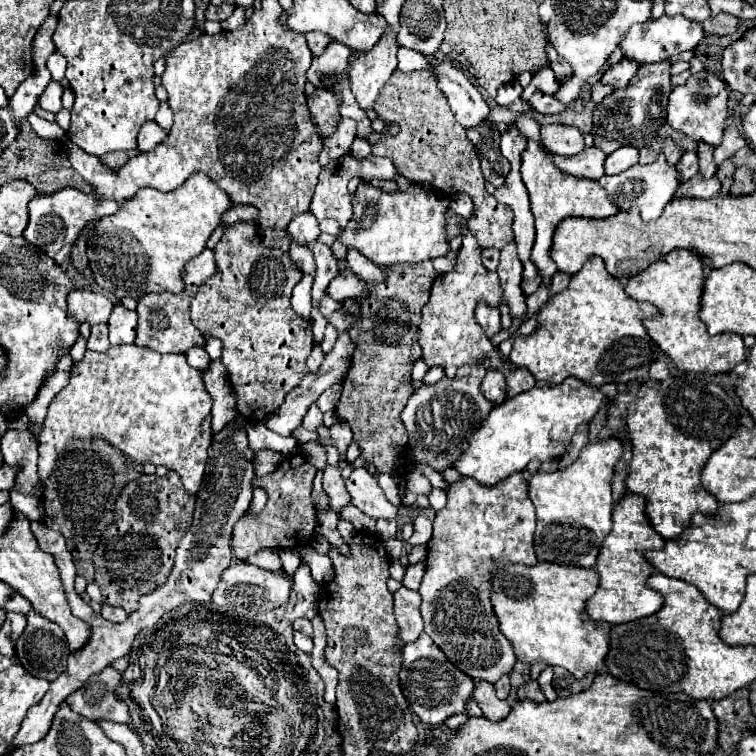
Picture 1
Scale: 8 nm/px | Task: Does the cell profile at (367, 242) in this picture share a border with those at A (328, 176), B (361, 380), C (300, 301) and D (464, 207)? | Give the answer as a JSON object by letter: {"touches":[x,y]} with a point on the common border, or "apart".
{"A":{"touches":[351,212]},"B":{"touches":[407,262]},"C":"apart","D":{"touches":[448,205]}}

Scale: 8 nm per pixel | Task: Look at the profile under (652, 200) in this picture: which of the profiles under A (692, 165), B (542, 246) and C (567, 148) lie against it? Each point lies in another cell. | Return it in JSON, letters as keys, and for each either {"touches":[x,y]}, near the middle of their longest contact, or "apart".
{"A":{"touches":[679,173]},"B":{"touches":[609,195]},"C":"apart"}

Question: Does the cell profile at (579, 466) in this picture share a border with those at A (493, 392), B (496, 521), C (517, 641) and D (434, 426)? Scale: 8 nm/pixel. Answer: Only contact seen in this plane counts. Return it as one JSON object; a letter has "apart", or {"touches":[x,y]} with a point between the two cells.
{"A":"apart","B":{"touches":[535,521]},"C":{"touches":[566,565]},"D":"apart"}

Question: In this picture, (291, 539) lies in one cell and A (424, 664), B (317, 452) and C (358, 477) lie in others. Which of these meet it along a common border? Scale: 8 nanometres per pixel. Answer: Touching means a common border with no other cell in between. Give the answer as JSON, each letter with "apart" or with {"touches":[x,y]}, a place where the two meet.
{"A":"apart","B":{"touches":[309,461]},"C":"apart"}

